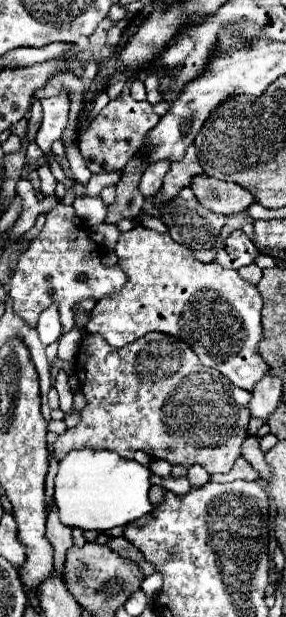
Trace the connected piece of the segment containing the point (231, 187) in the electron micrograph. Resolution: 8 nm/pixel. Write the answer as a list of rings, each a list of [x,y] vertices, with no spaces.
[[[196,176],[192,182],[192,190],[196,198],[216,214],[244,212],[250,204],[256,202],[256,198],[246,188],[208,176]]]

